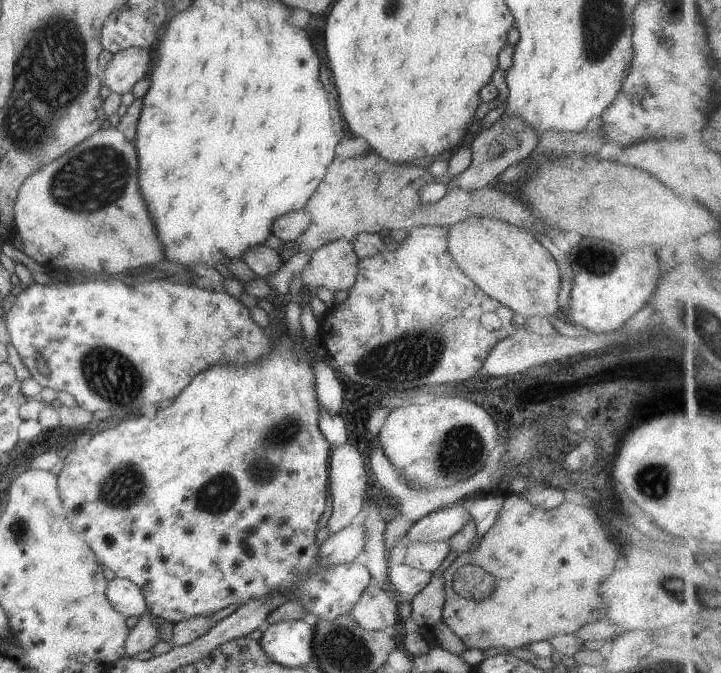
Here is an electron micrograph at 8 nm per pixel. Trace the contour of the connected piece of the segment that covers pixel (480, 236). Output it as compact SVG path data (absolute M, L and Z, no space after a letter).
M472 217L449 228L448 250L456 266L482 292L514 313L547 317L559 309L562 282L556 260L532 233L504 220Z

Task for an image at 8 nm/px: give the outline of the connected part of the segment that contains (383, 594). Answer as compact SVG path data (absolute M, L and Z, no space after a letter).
M368 584L349 614L366 630L384 630L398 620L398 608L390 595L386 590Z

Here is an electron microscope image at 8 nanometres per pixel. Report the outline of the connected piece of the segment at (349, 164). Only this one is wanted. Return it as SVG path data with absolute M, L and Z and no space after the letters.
M372 151L360 158L342 158L336 156L328 166L328 172L308 204L304 212L310 214L308 230L298 238L298 252L314 252L324 244L346 238L353 242L356 234L379 233L382 230L404 228L409 231L416 227L412 224L412 216L416 211L427 206L420 202L420 188L430 182L439 182L426 169L408 163L388 162Z

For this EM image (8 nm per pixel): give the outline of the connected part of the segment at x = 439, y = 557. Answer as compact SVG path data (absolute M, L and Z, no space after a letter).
M410 542L405 552L404 564L434 574L451 553L450 542Z

